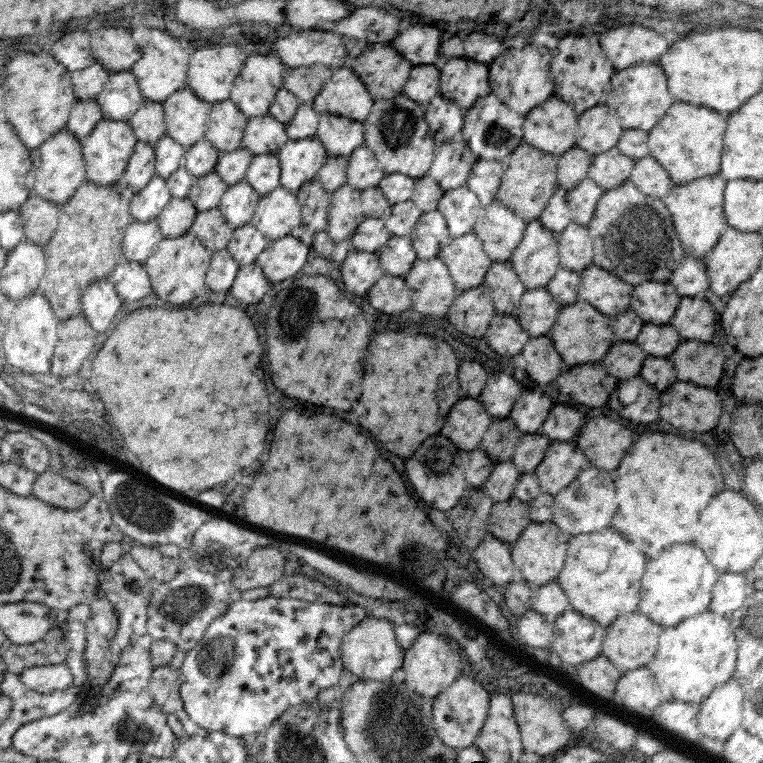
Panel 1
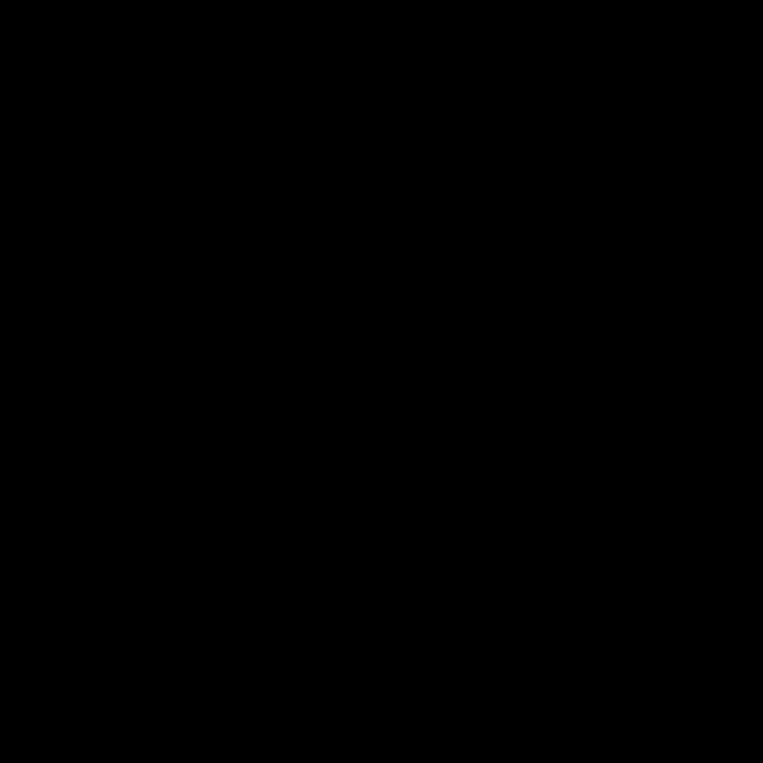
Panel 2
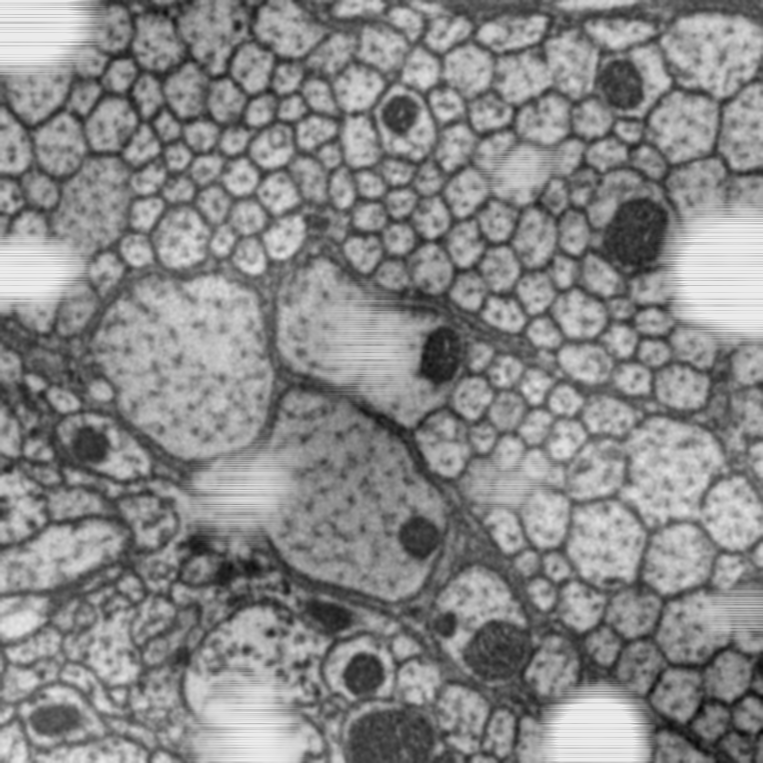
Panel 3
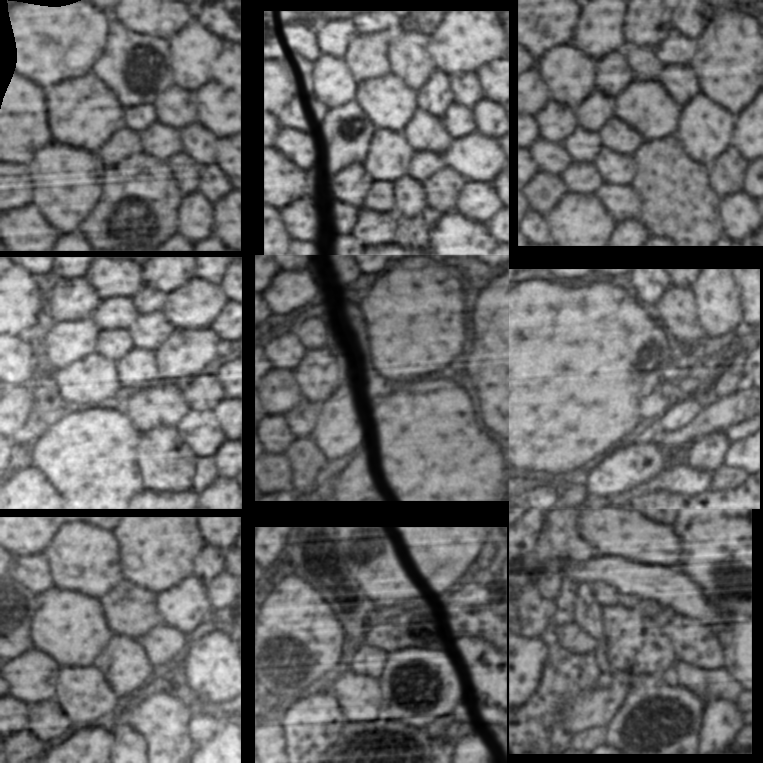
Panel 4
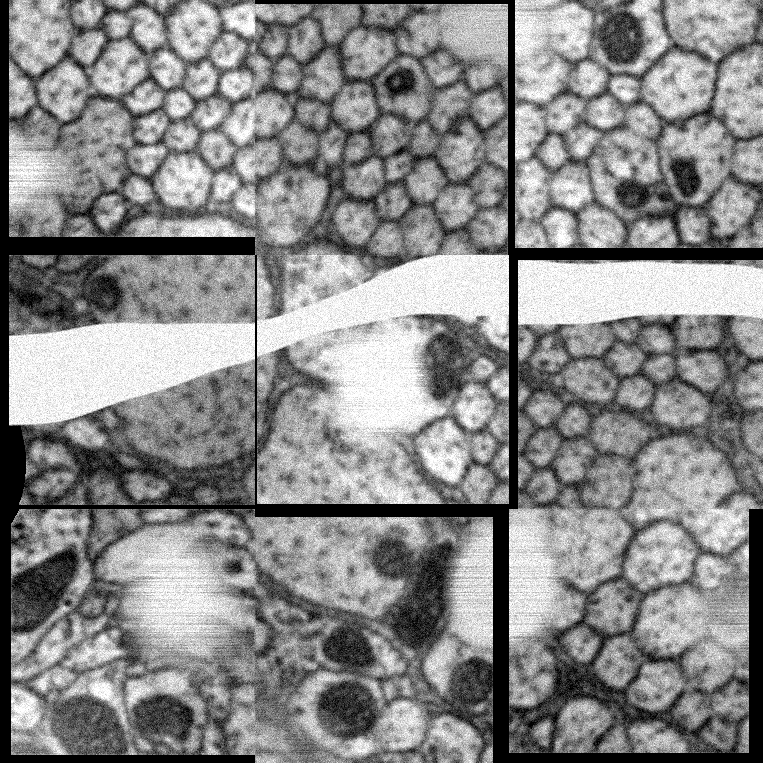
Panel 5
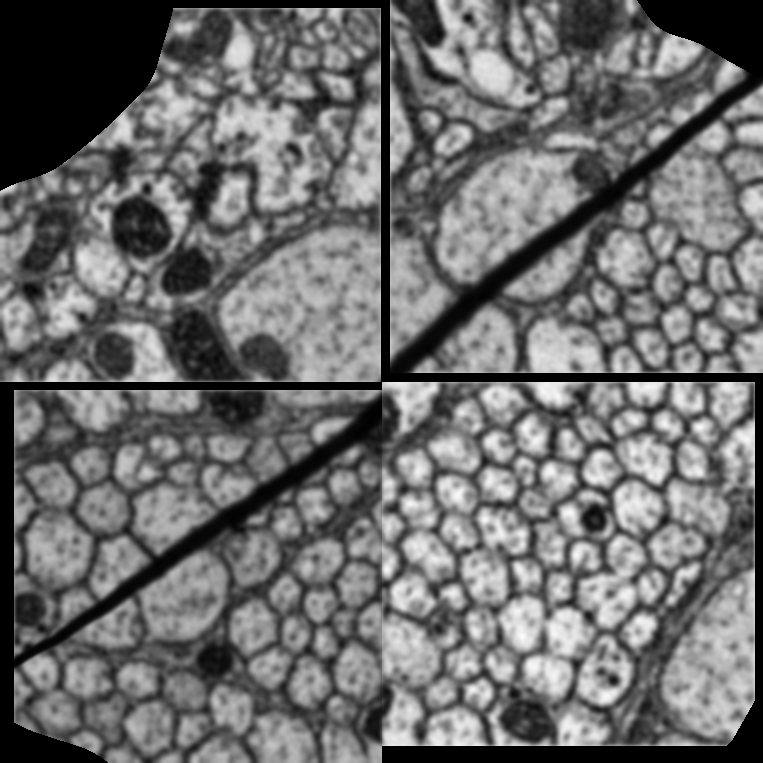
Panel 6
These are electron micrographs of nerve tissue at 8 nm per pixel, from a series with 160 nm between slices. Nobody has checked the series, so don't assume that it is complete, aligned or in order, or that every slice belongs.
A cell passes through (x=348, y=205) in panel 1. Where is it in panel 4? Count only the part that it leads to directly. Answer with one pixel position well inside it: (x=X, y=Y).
(x=409, y=194)

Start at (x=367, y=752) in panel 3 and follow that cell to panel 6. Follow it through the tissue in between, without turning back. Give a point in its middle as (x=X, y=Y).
(x=40, y=246)

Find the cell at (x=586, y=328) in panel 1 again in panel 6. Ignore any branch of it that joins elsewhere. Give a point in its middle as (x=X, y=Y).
(x=357, y=584)

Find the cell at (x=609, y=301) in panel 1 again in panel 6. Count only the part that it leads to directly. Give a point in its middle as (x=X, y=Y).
(x=380, y=627)

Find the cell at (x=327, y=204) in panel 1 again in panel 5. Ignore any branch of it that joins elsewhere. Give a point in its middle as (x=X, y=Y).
(x=301, y=146)

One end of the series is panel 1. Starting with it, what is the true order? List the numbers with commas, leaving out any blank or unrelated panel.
1, 3, 4, 5, 6

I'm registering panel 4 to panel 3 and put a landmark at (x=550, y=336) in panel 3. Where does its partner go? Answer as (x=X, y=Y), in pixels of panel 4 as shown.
(x=222, y=331)

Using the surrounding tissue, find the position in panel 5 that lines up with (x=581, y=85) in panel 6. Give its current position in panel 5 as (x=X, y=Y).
(x=34, y=328)

